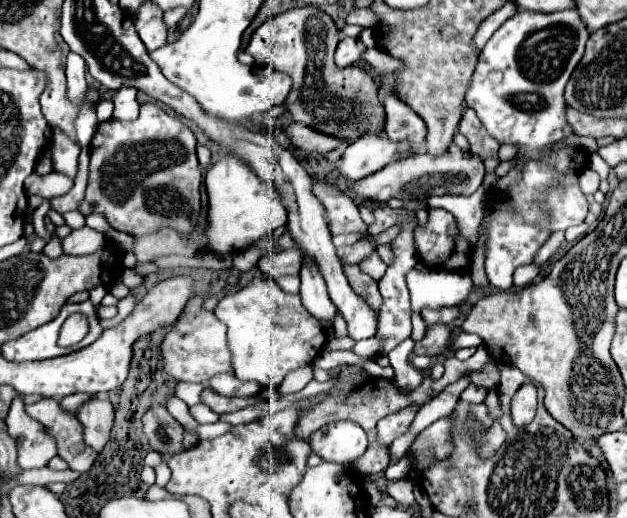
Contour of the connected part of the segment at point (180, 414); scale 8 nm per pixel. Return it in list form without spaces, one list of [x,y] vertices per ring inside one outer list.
[[[166,396],[166,408],[168,408],[168,412],[170,412],[182,426],[188,426],[188,428],[192,428],[192,430],[198,428],[198,422],[190,416],[188,406],[186,406],[180,398],[176,398],[176,396]]]

